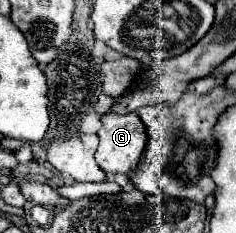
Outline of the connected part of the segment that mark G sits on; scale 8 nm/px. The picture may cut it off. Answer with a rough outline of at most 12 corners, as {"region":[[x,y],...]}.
{"region":[[137,114],[101,118],[95,152],[107,178],[131,176],[147,134]]}

